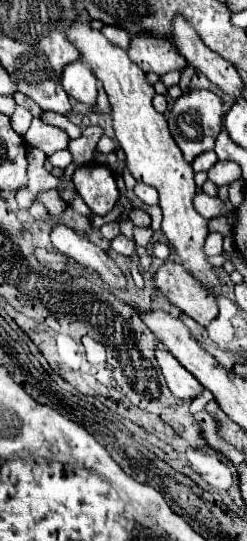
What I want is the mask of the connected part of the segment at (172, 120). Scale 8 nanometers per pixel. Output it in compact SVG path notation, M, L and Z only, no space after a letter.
M189 91L187 95L181 95L175 101L175 105L171 109L171 117L169 117L169 127L171 127L171 135L173 135L175 143L179 145L179 149L185 155L185 161L191 163L203 151L213 149L215 137L221 131L221 121L223 121L223 103L211 91Z

